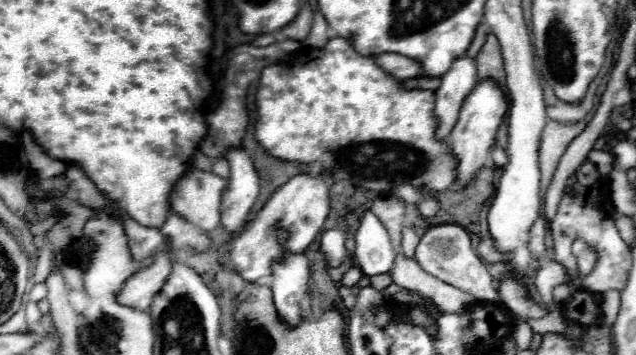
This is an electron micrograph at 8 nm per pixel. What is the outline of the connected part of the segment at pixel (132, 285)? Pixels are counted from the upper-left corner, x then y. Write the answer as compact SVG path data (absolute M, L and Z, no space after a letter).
M157 254L151 266L141 268L125 282L125 288L117 296L119 304L147 310L151 298L155 298L163 282L167 282L167 274L171 274L171 254Z

